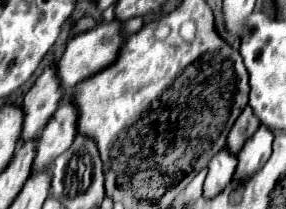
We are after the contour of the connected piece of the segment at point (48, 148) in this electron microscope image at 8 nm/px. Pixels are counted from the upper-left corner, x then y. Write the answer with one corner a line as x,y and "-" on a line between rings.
61,102
55,116
47,122
47,128
37,140
37,156
33,160
33,172
49,170
51,164
71,146
75,138
75,106

